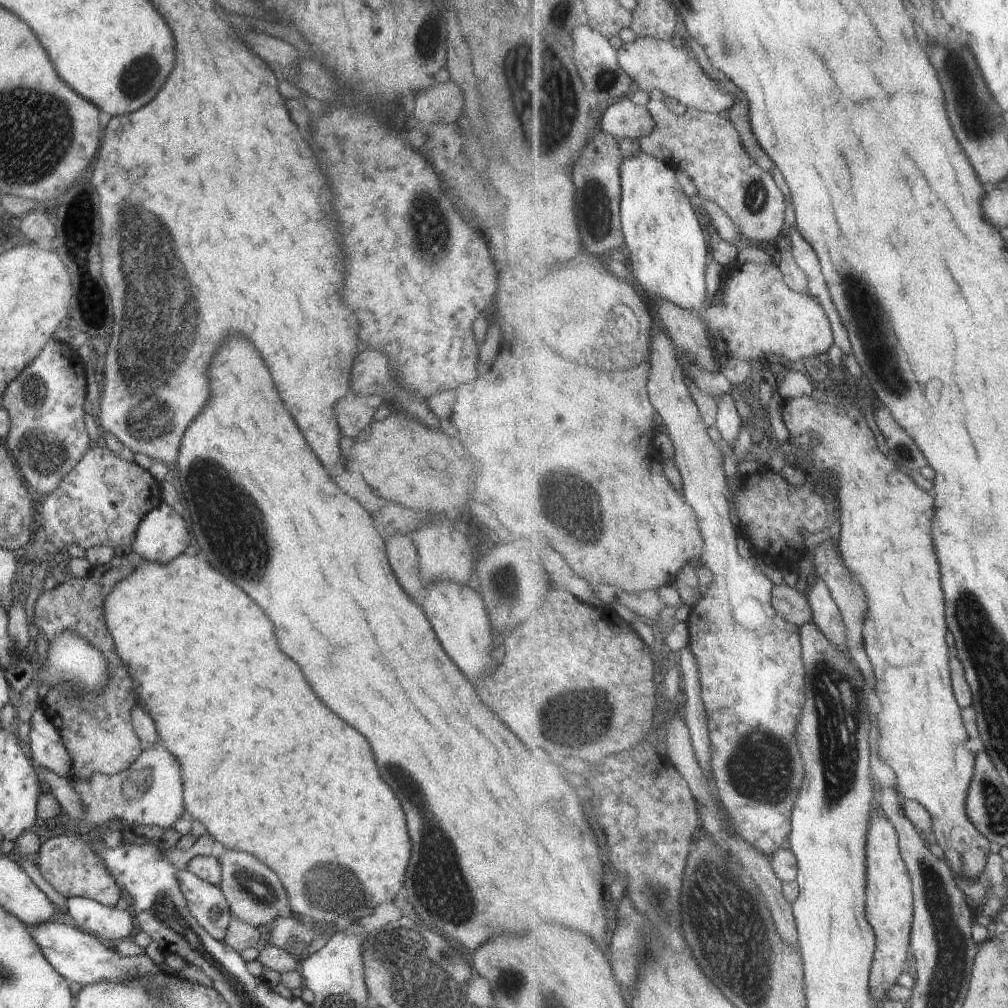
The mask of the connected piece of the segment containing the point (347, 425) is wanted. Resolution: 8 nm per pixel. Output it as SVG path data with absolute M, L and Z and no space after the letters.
M348 394L340 402L336 402L336 414L338 414L336 420L338 420L344 436L358 438L360 434L364 434L370 428L370 422L382 402L384 402L384 398L380 398L380 396L368 396L368 398L364 398L364 404L362 404L360 394Z

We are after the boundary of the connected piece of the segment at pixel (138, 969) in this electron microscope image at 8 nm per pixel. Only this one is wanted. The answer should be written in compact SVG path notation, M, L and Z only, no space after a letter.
M50 921L38 926L26 925L26 928L32 940L36 942L36 946L40 948L42 956L48 960L48 964L68 982L78 982L84 986L102 982L102 980L108 980L108 982L124 982L128 978L142 980L160 971L148 955L124 958L116 954L111 945L102 944L97 937L88 936L70 925Z

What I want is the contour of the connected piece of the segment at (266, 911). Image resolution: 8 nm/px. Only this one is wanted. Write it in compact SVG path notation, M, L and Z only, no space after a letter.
M226 850L217 860L222 872L219 888L228 900L232 914L254 928L260 925L269 927L276 918L280 918L280 912L289 905L288 896L280 878L270 868L251 854L237 850Z

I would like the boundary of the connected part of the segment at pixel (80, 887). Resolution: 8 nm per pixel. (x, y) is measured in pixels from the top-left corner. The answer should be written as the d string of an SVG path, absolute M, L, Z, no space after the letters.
M68 831L46 840L40 847L37 867L56 892L67 899L86 897L114 908L123 895L103 859L98 857L90 843L83 840L78 833Z

